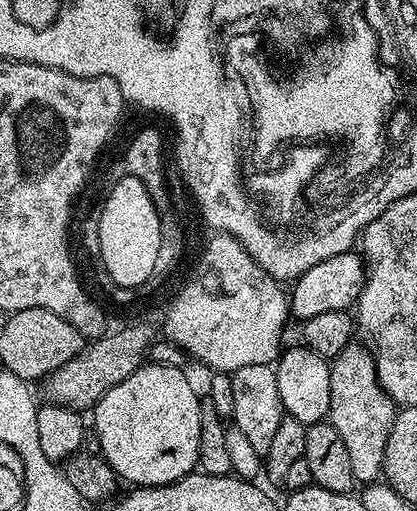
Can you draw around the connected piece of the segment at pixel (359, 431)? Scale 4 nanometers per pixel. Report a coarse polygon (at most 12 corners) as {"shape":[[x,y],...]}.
{"shape":[[366,345],[330,359],[329,421],[380,481],[397,407]]}

